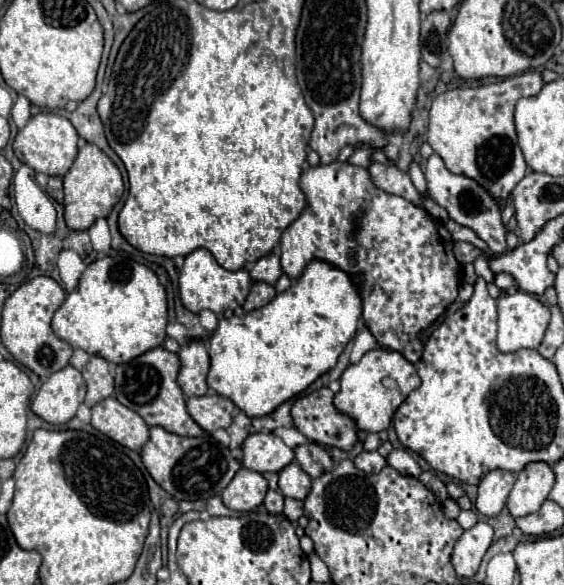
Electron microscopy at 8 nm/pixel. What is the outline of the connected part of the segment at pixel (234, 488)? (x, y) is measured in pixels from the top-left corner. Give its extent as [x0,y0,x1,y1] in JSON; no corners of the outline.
[221,467,267,511]

